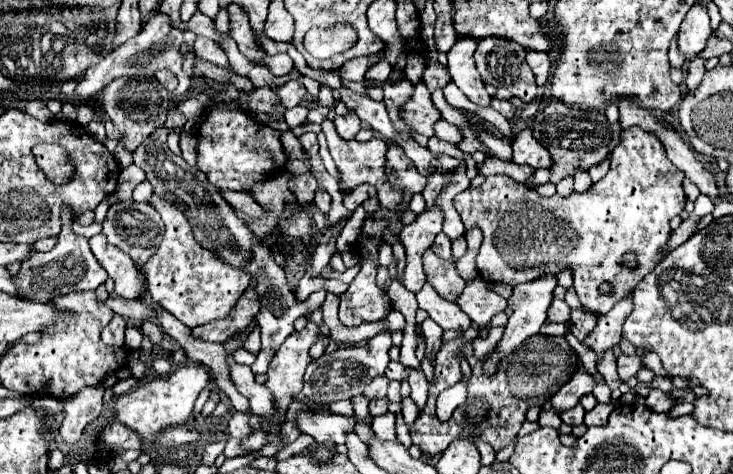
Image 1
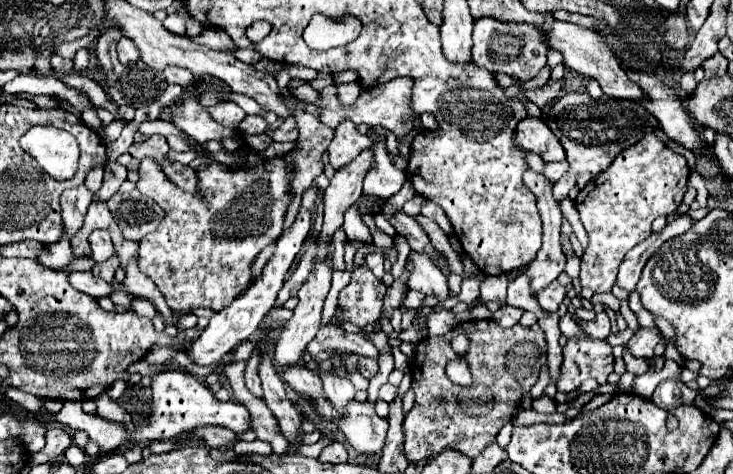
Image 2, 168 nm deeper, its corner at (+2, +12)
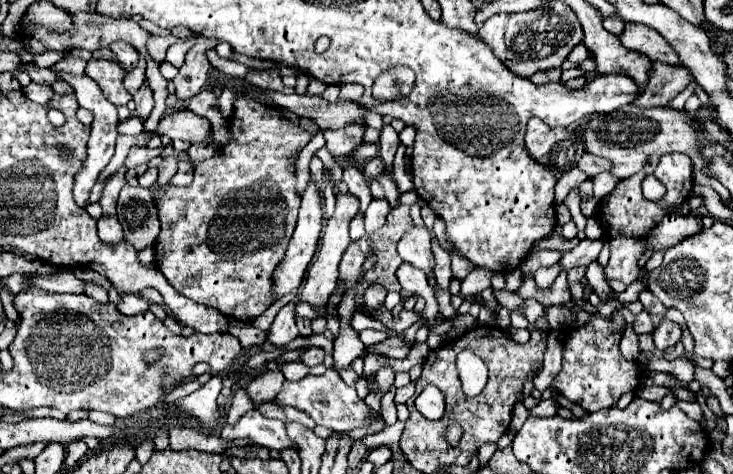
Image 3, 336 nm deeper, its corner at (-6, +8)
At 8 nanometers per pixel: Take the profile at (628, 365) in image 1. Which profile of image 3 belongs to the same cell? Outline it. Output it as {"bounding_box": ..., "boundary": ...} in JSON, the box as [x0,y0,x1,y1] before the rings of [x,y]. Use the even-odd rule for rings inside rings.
{"bounding_box":[653,320,681,350],"boundary":[[[661,320],[661,324],[657,326],[657,330],[653,332],[653,342],[659,350],[665,350],[669,346],[675,346],[681,340],[681,326],[677,322],[671,320]]]}

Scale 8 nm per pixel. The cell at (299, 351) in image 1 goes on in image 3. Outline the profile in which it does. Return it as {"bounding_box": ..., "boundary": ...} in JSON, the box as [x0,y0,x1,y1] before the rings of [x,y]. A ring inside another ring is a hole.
{"bounding_box":[299,194,359,308],"boundary":[[[339,194],[337,196],[337,208],[335,208],[335,214],[327,220],[327,226],[325,226],[325,236],[321,240],[321,248],[317,252],[317,260],[315,264],[311,264],[309,268],[309,274],[305,278],[305,286],[301,288],[301,294],[299,294],[299,300],[301,302],[309,302],[311,306],[315,308],[325,308],[327,306],[327,300],[331,296],[331,292],[335,290],[337,286],[337,276],[339,276],[339,260],[343,256],[343,252],[347,250],[349,246],[349,222],[355,218],[359,210],[359,200],[353,198],[351,194]]]}

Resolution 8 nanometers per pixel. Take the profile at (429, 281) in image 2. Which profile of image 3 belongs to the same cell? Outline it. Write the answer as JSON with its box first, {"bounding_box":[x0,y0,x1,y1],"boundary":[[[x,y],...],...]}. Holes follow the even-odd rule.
{"bounding_box":[397,228,435,274],"boundary":[[[413,228],[411,232],[403,234],[397,248],[399,248],[399,256],[405,262],[413,264],[415,268],[425,270],[427,274],[433,272],[435,260],[433,260],[431,242],[429,242],[429,230],[427,228]]]}

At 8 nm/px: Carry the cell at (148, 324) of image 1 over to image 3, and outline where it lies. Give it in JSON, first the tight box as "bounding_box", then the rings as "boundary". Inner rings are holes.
{"bounding_box":[117,294,149,316],"boundary":[[[123,294],[117,302],[117,310],[125,316],[135,316],[137,312],[143,312],[147,308],[149,308],[149,304],[137,294]]]}

